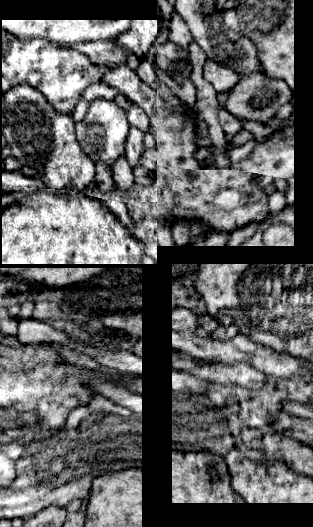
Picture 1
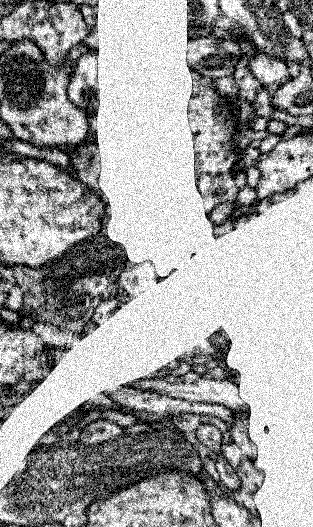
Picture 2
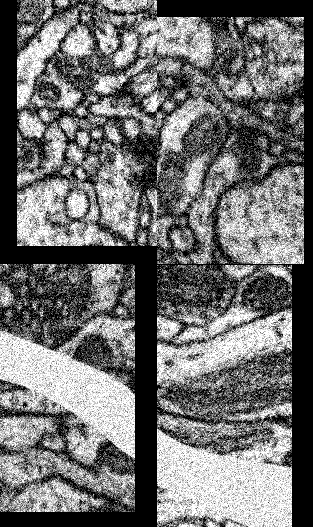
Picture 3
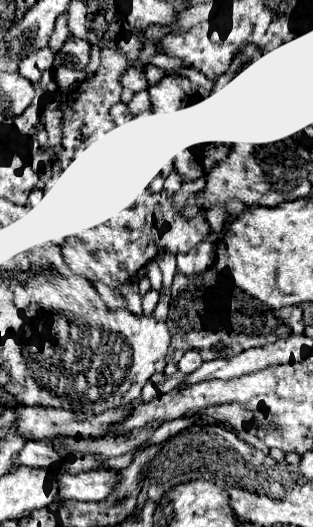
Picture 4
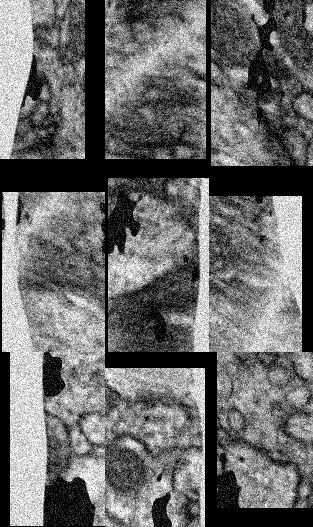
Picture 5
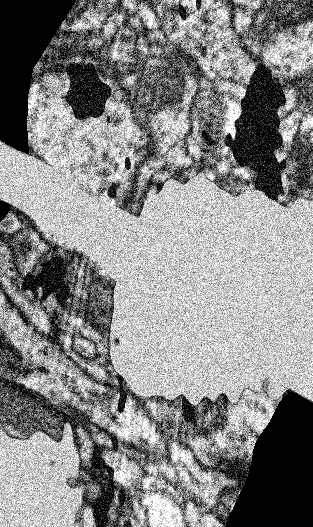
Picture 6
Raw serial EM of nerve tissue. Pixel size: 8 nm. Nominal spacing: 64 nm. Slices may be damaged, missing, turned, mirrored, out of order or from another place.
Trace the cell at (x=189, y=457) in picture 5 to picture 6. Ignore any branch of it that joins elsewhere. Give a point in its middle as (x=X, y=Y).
(x=218, y=120)

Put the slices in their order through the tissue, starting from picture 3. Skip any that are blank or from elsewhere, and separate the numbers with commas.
3, 6, 4, 1, 2, 5

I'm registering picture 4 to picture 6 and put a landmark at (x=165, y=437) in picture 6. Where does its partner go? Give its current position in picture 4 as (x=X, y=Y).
(x=77, y=422)

